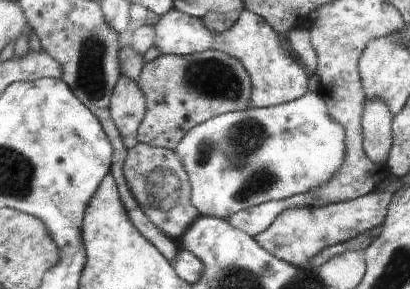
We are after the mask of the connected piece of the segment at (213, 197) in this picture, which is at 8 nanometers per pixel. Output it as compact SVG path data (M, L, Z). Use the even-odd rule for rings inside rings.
M307 92L300 99L273 107L250 107L245 111L230 111L200 123L184 136L175 148L191 180L191 202L200 215L227 219L238 211L269 201L289 199L321 187L343 166L346 154L346 134L333 119L328 106L317 92Z

